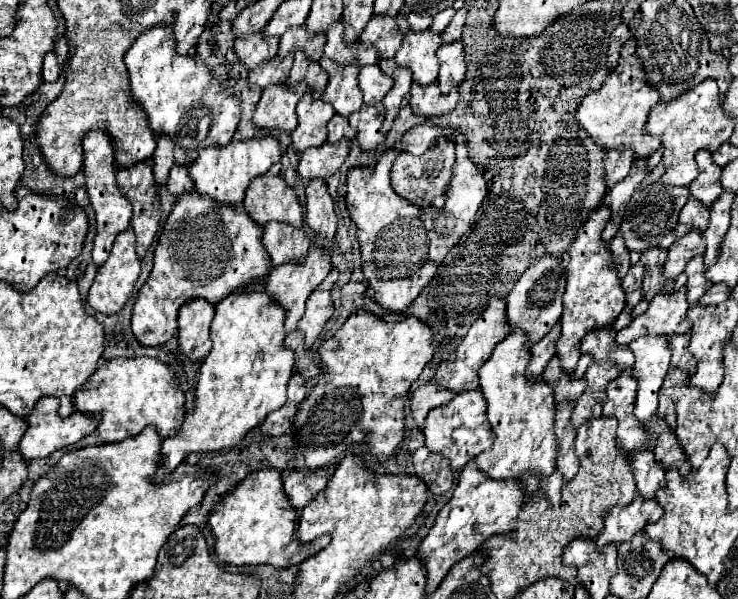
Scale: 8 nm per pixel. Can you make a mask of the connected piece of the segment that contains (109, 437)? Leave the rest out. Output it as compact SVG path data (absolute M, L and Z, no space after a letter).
M151 357L109 359L75 395L75 407L81 413L101 413L101 425L97 429L105 443L139 435L147 425L155 425L161 437L173 437L183 425L183 405L185 393L179 387L175 371L167 363Z

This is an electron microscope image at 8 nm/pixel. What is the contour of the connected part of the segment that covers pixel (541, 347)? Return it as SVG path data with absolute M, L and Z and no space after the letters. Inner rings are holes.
M557 323L541 341L537 341L537 345L531 347L531 361L527 369L529 377L541 377L545 365L555 355L555 343L557 343L559 333L561 333L561 323Z

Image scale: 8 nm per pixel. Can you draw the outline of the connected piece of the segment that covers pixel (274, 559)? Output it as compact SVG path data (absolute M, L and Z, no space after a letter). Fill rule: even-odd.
M267 467L247 475L231 493L227 493L209 515L209 525L215 535L215 553L219 561L229 565L273 565L293 567L315 553L321 541L309 545L297 541L297 511L285 501L281 471Z

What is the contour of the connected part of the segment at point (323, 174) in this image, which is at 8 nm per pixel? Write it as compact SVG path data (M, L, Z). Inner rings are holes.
M325 141L327 145L321 145L317 149L307 149L303 155L301 155L301 161L299 161L299 175L303 177L303 181L311 181L311 179L329 179L335 171L339 171L339 167L343 165L347 153L349 153L349 141L339 141L337 145L329 145L329 141Z

